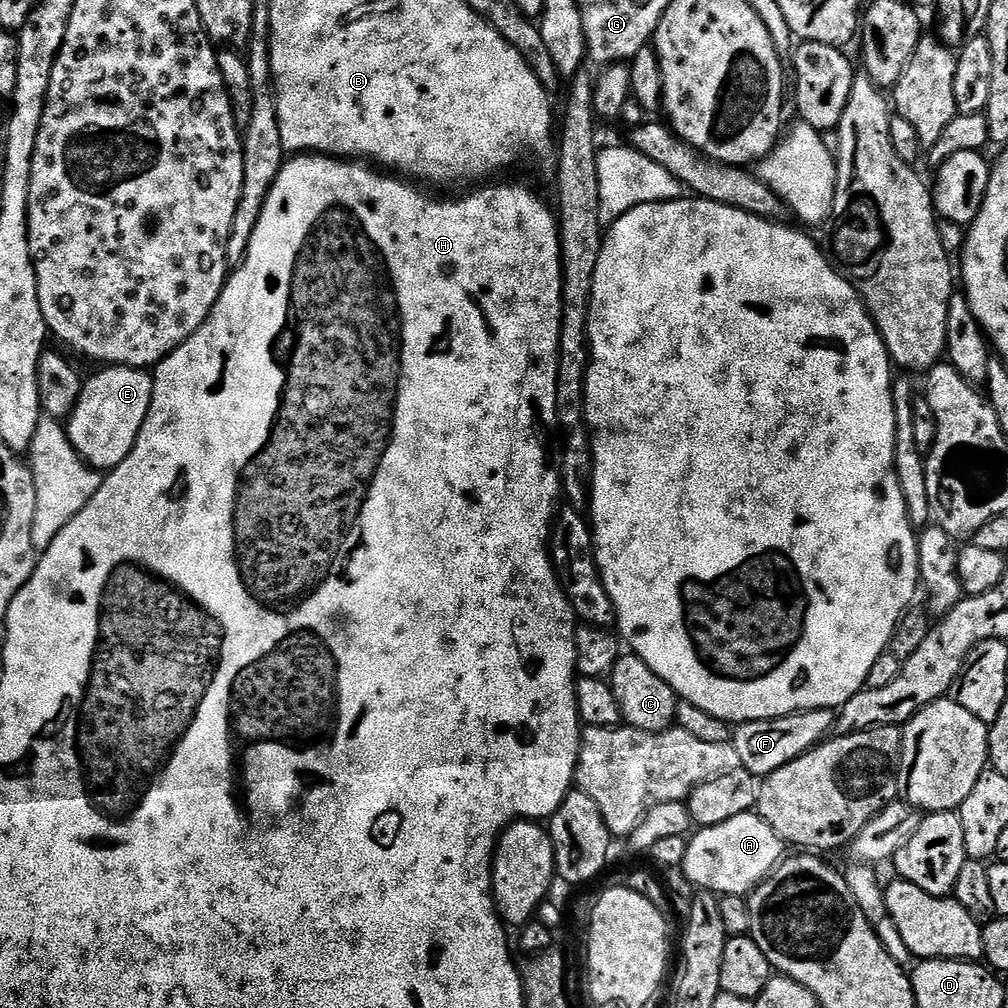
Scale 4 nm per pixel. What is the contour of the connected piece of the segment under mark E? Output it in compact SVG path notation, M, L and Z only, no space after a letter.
M104 366L96 371L100 372L83 381L78 402L66 421L66 431L72 448L90 467L111 470L130 454L142 422L146 422L152 401L153 373L119 366Z

